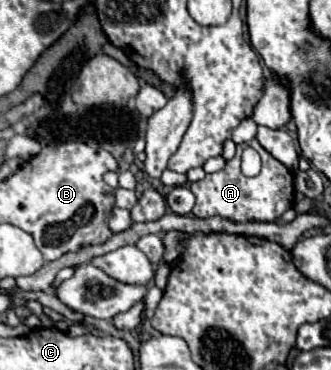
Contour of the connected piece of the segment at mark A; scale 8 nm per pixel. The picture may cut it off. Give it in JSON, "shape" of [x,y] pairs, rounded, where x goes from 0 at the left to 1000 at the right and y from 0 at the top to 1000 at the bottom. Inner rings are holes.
{"shape":[[[758,378],[746,389],[716,395],[716,416],[698,432],[686,432],[674,459],[650,465],[650,470],[625,470],[601,492],[583,492],[577,519],[589,524],[589,557],[577,573],[595,589],[668,584],[698,600],[831,600],[849,589],[849,578],[861,568],[873,568],[885,557],[891,508],[885,508],[885,465],[867,459],[843,432],[831,432],[776,378]],[[740,395],[758,395],[789,416],[795,454],[764,481],[734,476],[734,465],[722,454],[728,411]]]}

